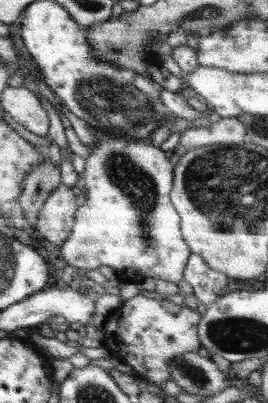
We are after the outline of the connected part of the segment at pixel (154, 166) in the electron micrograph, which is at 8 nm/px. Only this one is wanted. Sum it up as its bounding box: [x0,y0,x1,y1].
[60,131,191,284]

